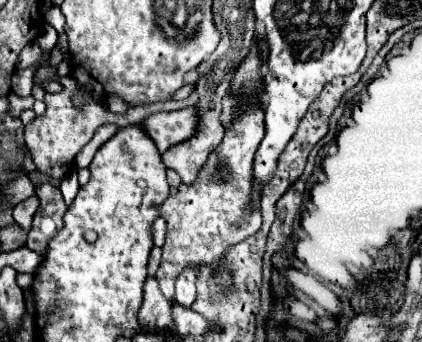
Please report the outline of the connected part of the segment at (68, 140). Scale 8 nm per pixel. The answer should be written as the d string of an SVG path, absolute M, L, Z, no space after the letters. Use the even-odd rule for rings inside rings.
M58 72L58 80L64 86L64 90L58 92L58 94L46 94L44 96L46 112L42 116L34 118L34 122L30 122L28 126L24 127L26 146L30 154L32 154L32 160L34 160L36 168L42 174L48 174L48 176L52 176L56 180L58 178L64 178L72 170L76 154L92 140L92 136L94 136L94 132L96 132L98 126L102 126L106 122L114 122L116 126L132 126L132 124L140 124L146 116L150 116L154 112L180 110L180 108L184 108L184 106L190 104L190 100L182 100L182 102L156 102L156 104L146 104L146 106L130 108L124 116L122 114L108 112L104 106L100 106L96 102L88 102L84 108L74 108L72 96L78 90L76 80L72 80L70 76L66 76L62 72Z

